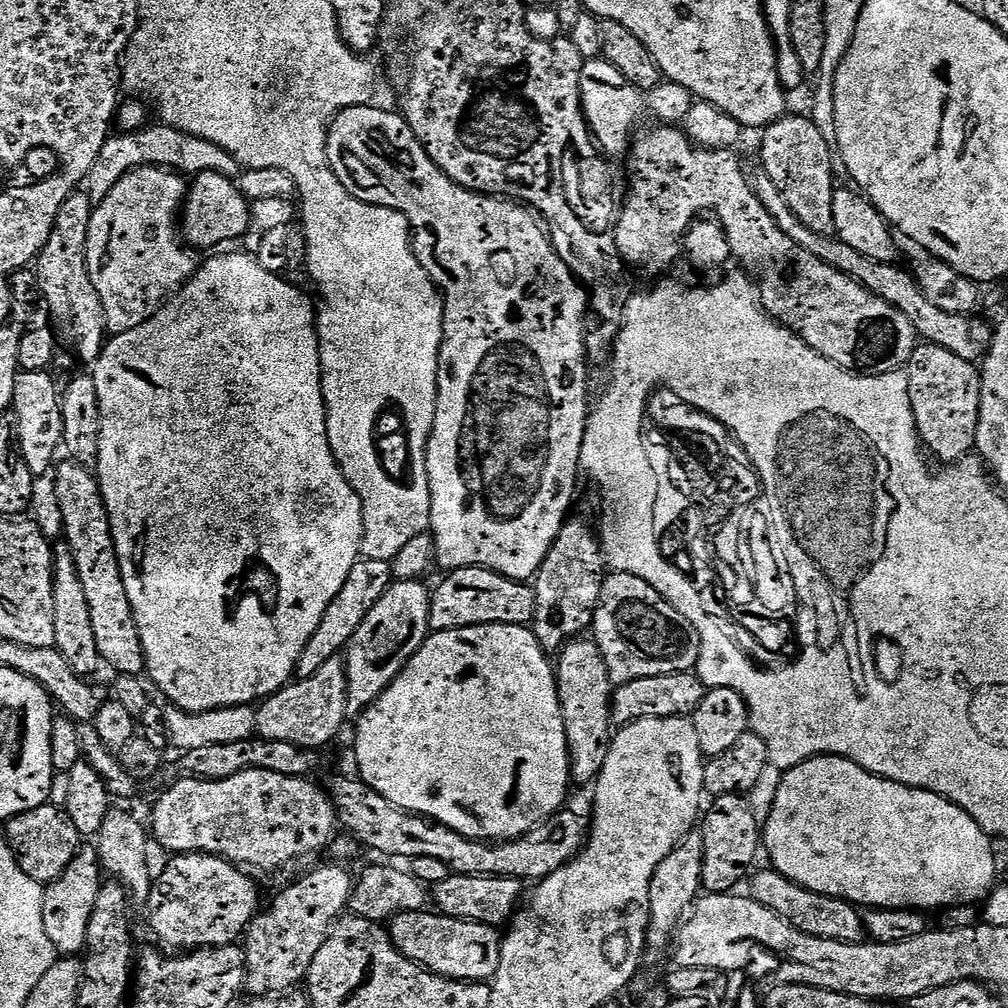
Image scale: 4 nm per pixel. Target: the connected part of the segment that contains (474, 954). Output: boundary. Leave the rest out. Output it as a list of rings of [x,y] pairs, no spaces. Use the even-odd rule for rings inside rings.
[[[430,910],[407,911],[396,915],[388,924],[392,944],[398,951],[425,971],[467,983],[491,981],[501,964],[501,933],[485,924],[452,919]]]

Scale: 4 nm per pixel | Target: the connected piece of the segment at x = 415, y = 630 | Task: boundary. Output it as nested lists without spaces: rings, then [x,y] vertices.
[[[410,580],[407,582],[393,582],[386,590],[386,594],[382,594],[382,598],[378,598],[378,602],[374,602],[374,610],[370,610],[370,614],[366,614],[366,618],[362,622],[362,626],[358,626],[358,630],[354,634],[354,638],[348,643],[346,649],[346,663],[348,666],[348,710],[349,713],[359,714],[365,708],[369,708],[376,703],[376,699],[383,694],[384,691],[394,682],[394,678],[398,678],[398,674],[410,662],[410,658],[414,658],[414,654],[422,645],[424,645],[426,636],[425,633],[429,631],[428,626],[428,602],[430,599],[429,585],[424,585],[420,580]]]

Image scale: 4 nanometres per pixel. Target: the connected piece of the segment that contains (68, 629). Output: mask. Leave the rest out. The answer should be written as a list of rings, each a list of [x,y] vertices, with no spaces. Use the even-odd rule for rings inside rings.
[[[60,542],[57,543],[54,548],[54,555],[52,557],[52,585],[54,586],[54,646],[62,654],[62,658],[71,667],[72,671],[76,673],[77,676],[81,678],[88,678],[92,671],[96,667],[101,667],[102,661],[100,655],[98,654],[98,642],[94,642],[94,626],[90,623],[90,606],[86,602],[86,590],[82,590],[82,578],[78,578],[78,566],[74,564],[74,554],[69,550],[67,543]]]

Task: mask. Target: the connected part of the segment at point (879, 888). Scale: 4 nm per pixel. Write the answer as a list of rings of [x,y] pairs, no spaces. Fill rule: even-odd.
[[[815,756],[812,760],[787,769],[783,773],[776,801],[767,818],[762,828],[762,844],[766,849],[766,856],[768,852],[769,858],[772,859],[770,864],[773,869],[782,873],[790,882],[797,883],[798,886],[813,891],[814,894],[842,899],[864,910],[911,908],[928,914],[931,913],[931,908],[947,910],[961,906],[976,906],[987,901],[992,889],[998,884],[998,880],[996,880],[996,852],[992,849],[993,837],[986,835],[978,826],[978,822],[974,822],[974,818],[970,818],[970,814],[966,814],[966,810],[962,810],[954,802],[933,792],[927,792],[921,788],[908,788],[904,784],[870,774],[866,770],[862,770],[862,766],[846,759],[845,756]]]

